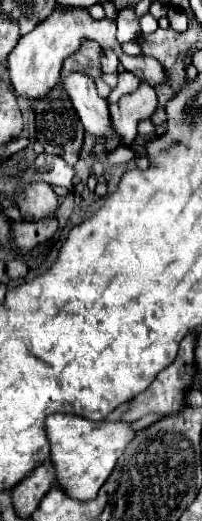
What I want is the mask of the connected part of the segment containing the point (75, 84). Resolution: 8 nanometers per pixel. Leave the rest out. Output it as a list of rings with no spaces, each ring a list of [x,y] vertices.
[[[69,72],[61,86],[83,122],[85,132],[103,136],[107,140],[107,150],[113,150],[117,146],[117,138],[109,134],[109,104],[97,94],[93,78],[85,72]]]

